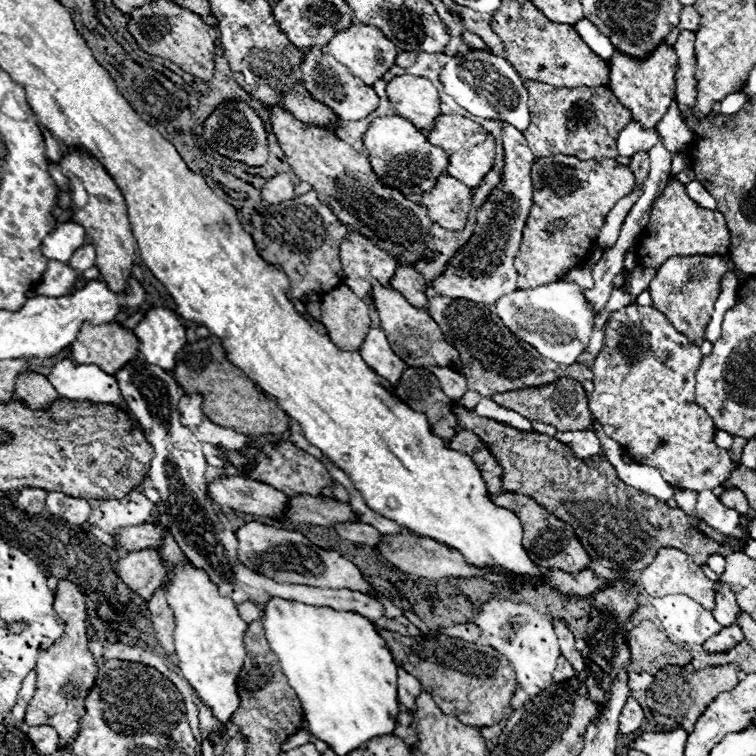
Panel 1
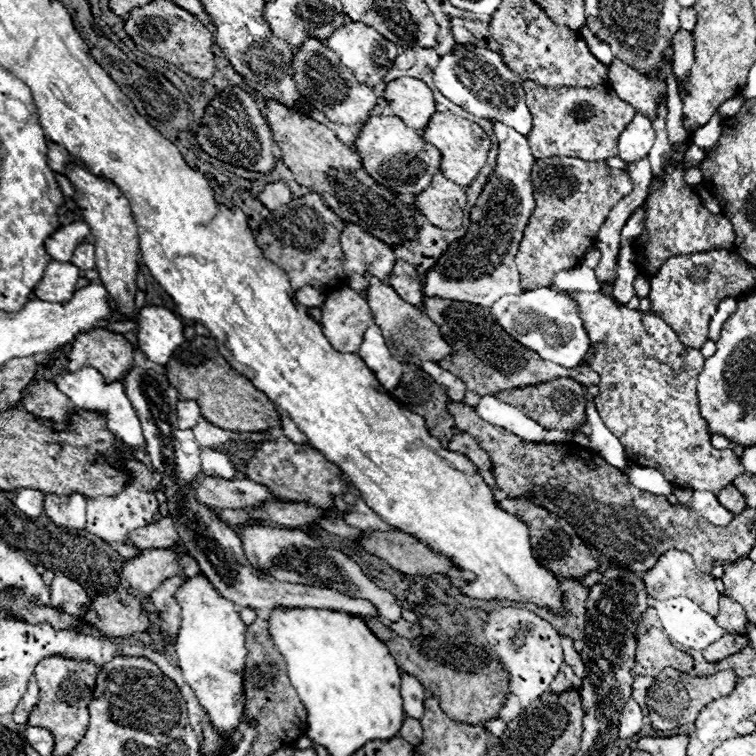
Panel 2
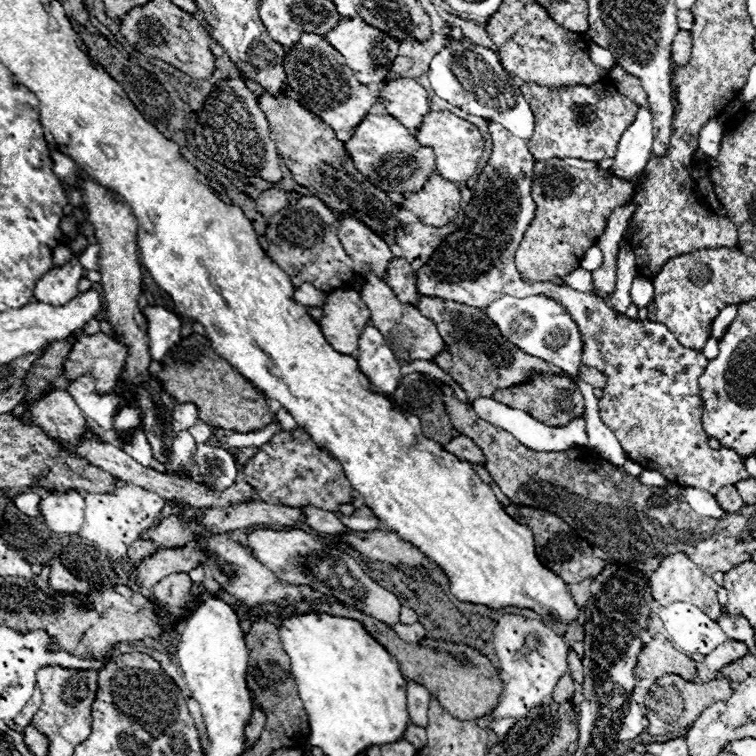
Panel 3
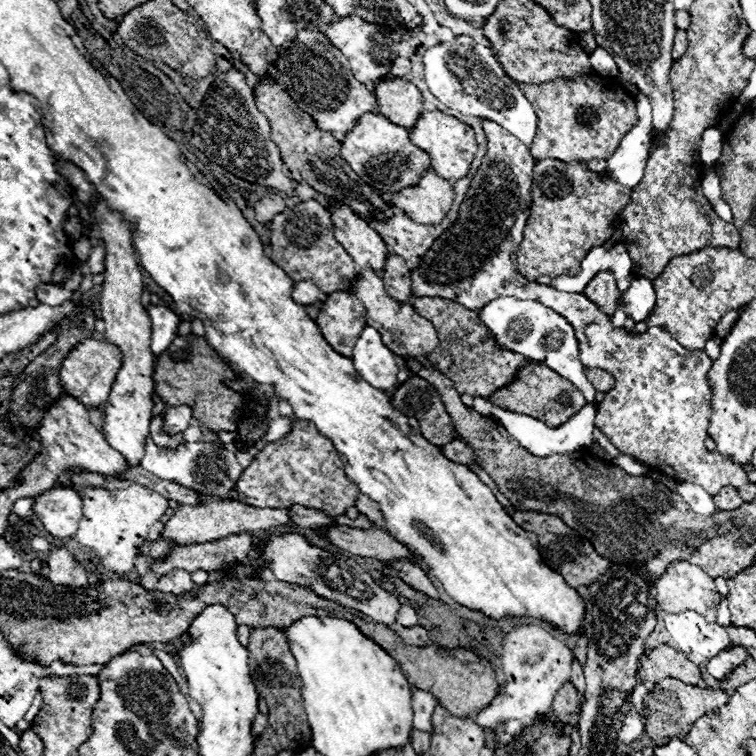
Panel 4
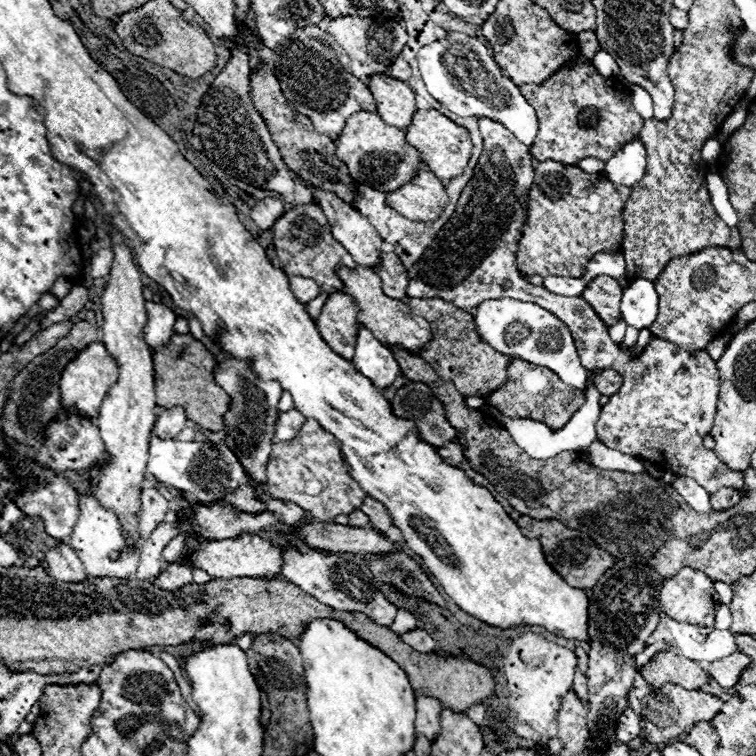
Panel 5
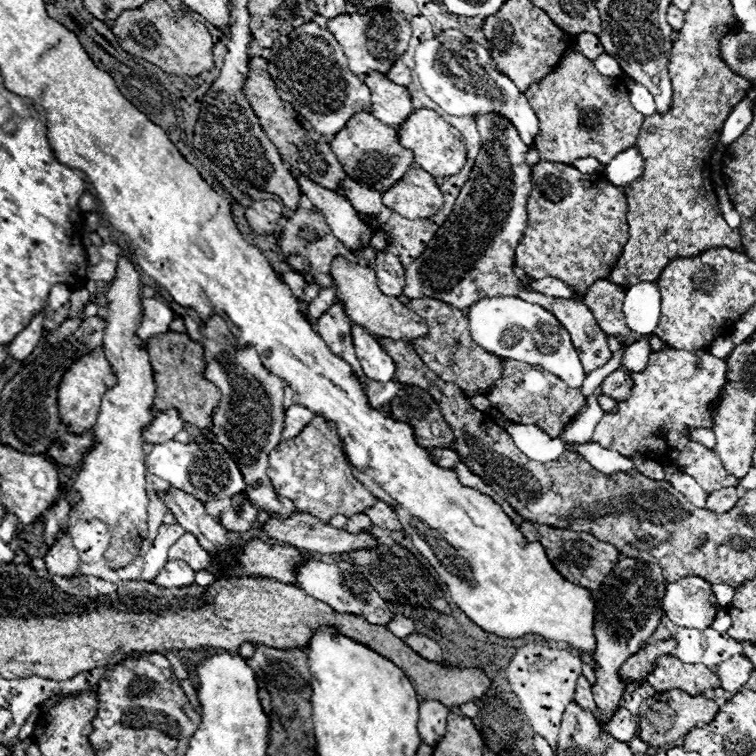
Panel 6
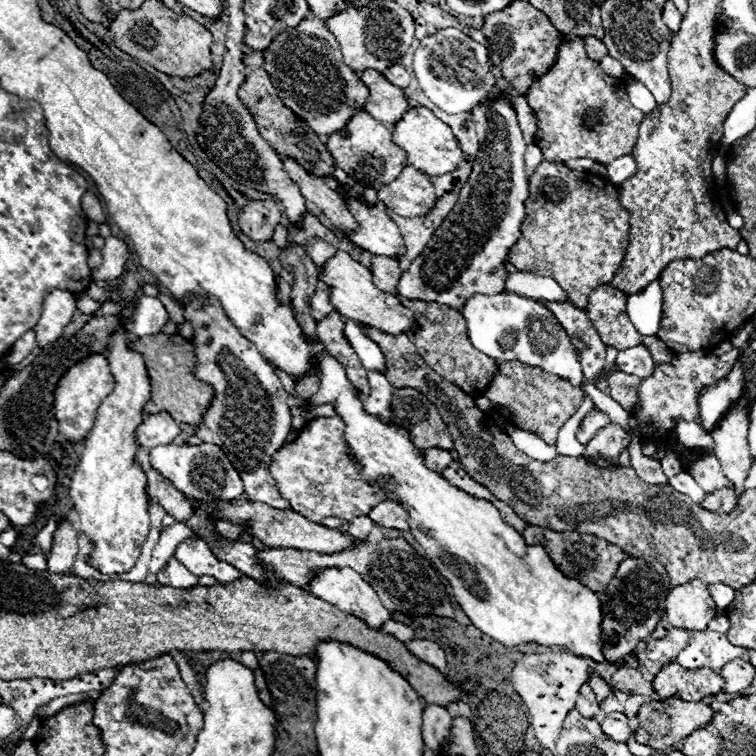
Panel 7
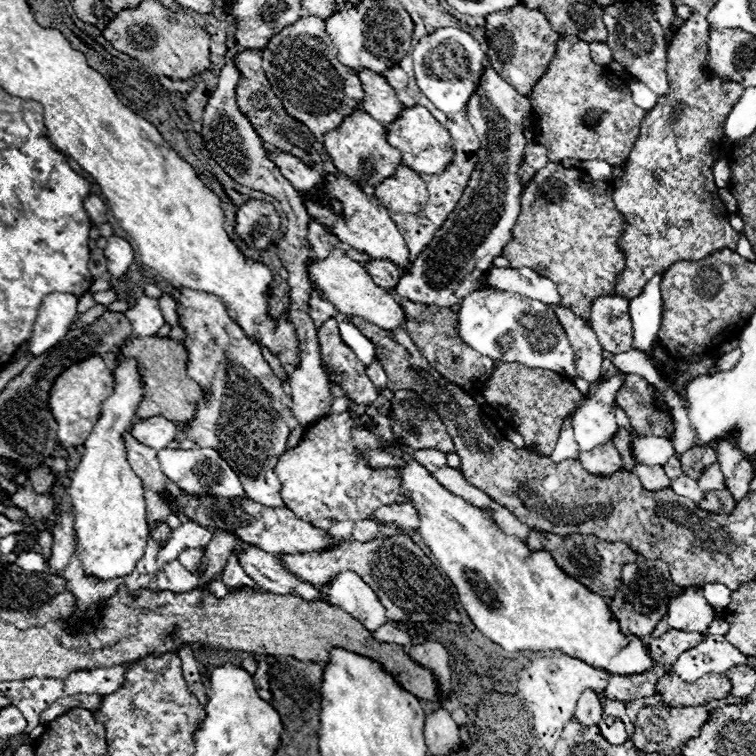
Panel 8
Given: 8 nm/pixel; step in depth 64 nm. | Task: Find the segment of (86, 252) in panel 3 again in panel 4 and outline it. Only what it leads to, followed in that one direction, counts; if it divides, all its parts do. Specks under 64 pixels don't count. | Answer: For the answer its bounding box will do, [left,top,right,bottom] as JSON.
[86,246,104,274]

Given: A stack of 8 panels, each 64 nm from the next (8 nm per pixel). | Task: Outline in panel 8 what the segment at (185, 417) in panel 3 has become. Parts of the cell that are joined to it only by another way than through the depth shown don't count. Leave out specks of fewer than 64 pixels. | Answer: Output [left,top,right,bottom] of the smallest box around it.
[132,416,178,450]

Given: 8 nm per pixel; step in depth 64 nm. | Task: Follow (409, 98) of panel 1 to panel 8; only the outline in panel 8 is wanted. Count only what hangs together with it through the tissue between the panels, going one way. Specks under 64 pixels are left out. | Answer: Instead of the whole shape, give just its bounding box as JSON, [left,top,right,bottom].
[358,70,404,124]

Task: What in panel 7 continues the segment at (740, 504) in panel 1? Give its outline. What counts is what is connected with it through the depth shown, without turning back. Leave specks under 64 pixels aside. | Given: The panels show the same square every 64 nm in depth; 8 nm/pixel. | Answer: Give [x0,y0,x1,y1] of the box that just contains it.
[702,488,736,514]

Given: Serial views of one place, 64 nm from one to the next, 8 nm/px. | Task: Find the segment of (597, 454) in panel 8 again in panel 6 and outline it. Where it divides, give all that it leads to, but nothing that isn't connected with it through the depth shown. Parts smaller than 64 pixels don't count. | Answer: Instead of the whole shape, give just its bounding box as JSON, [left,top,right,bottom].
[594,346,738,494]

